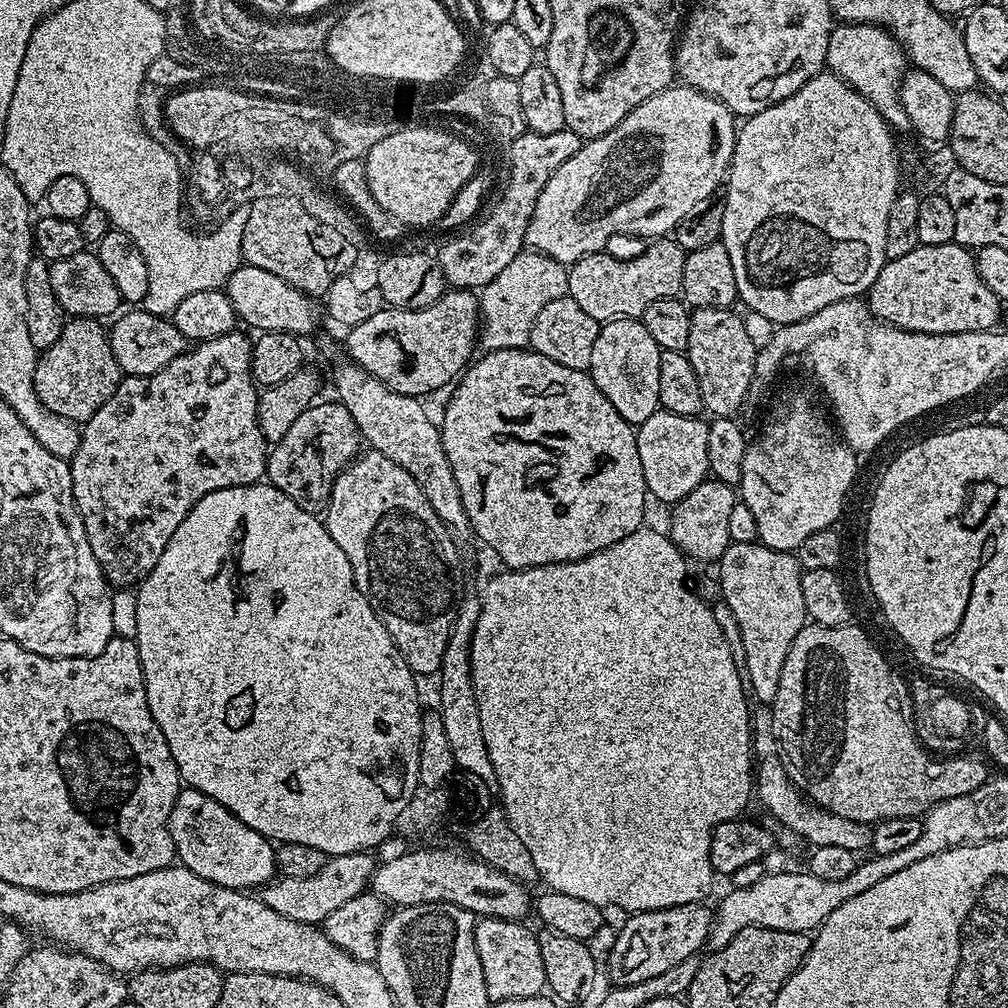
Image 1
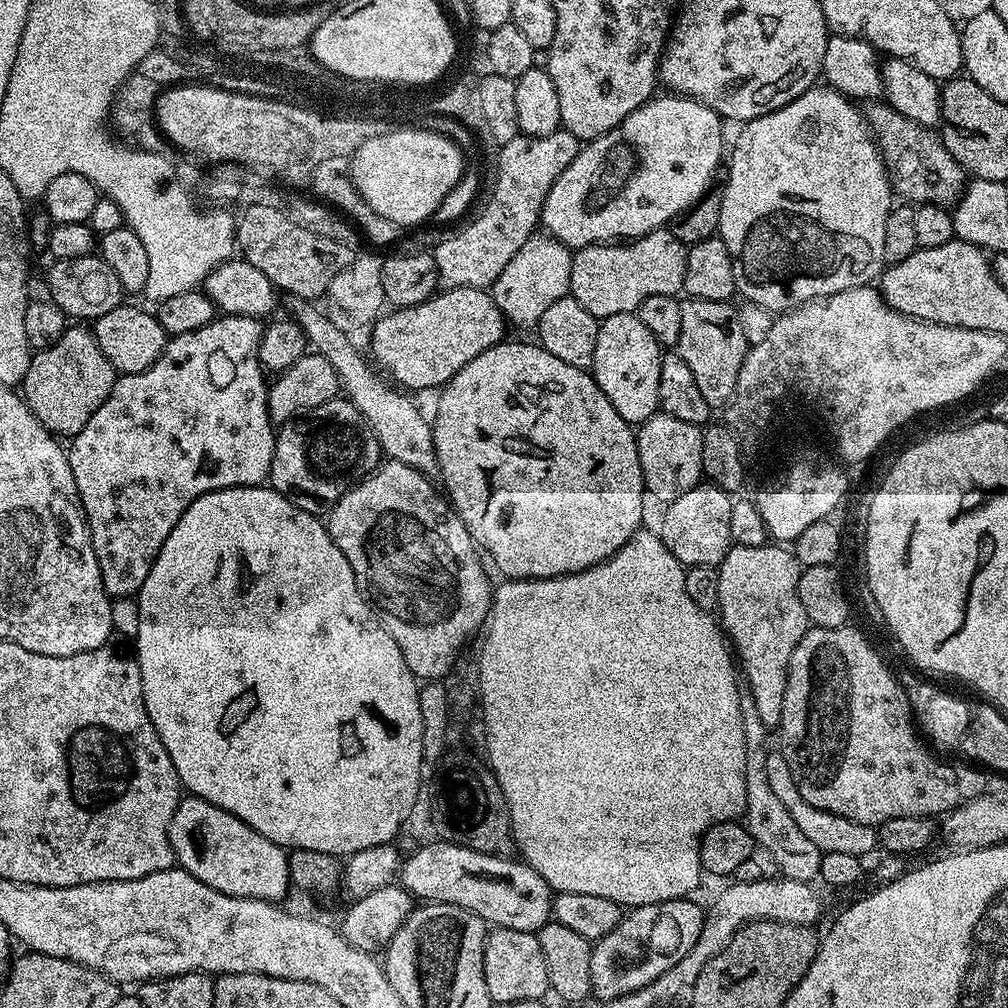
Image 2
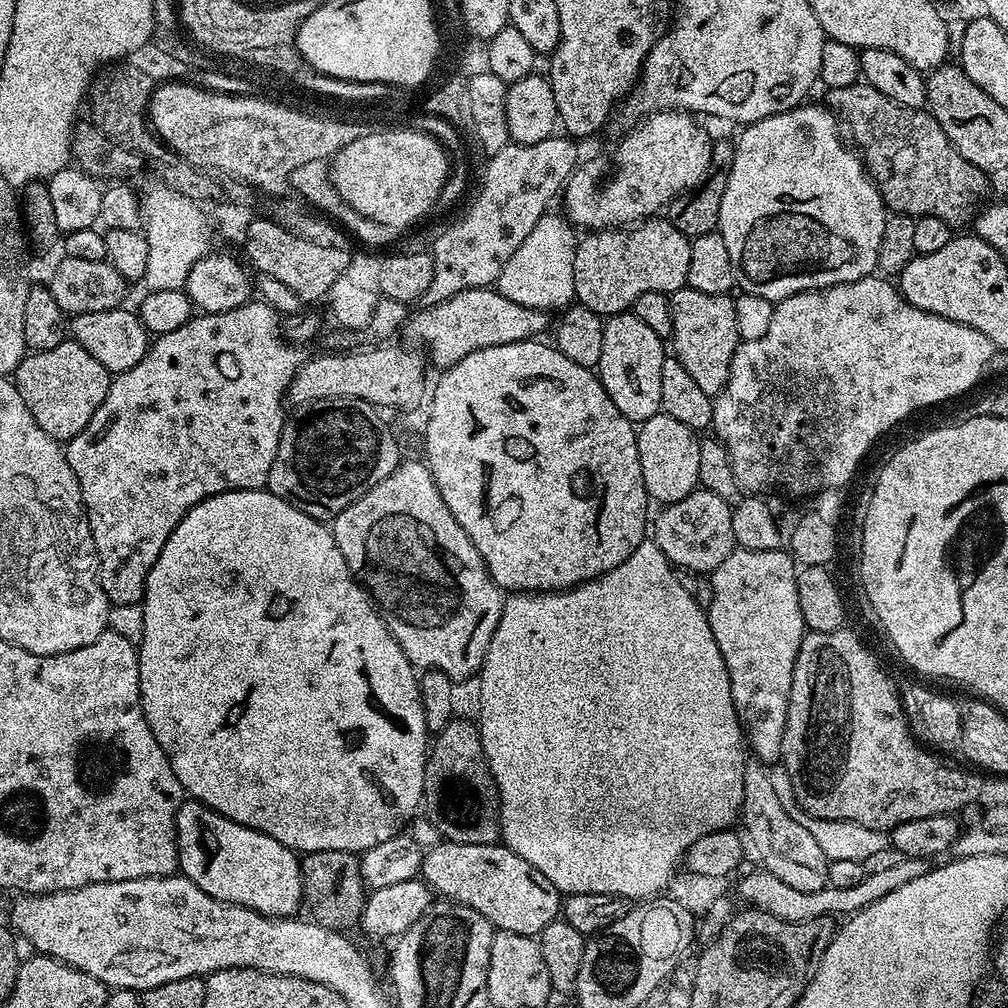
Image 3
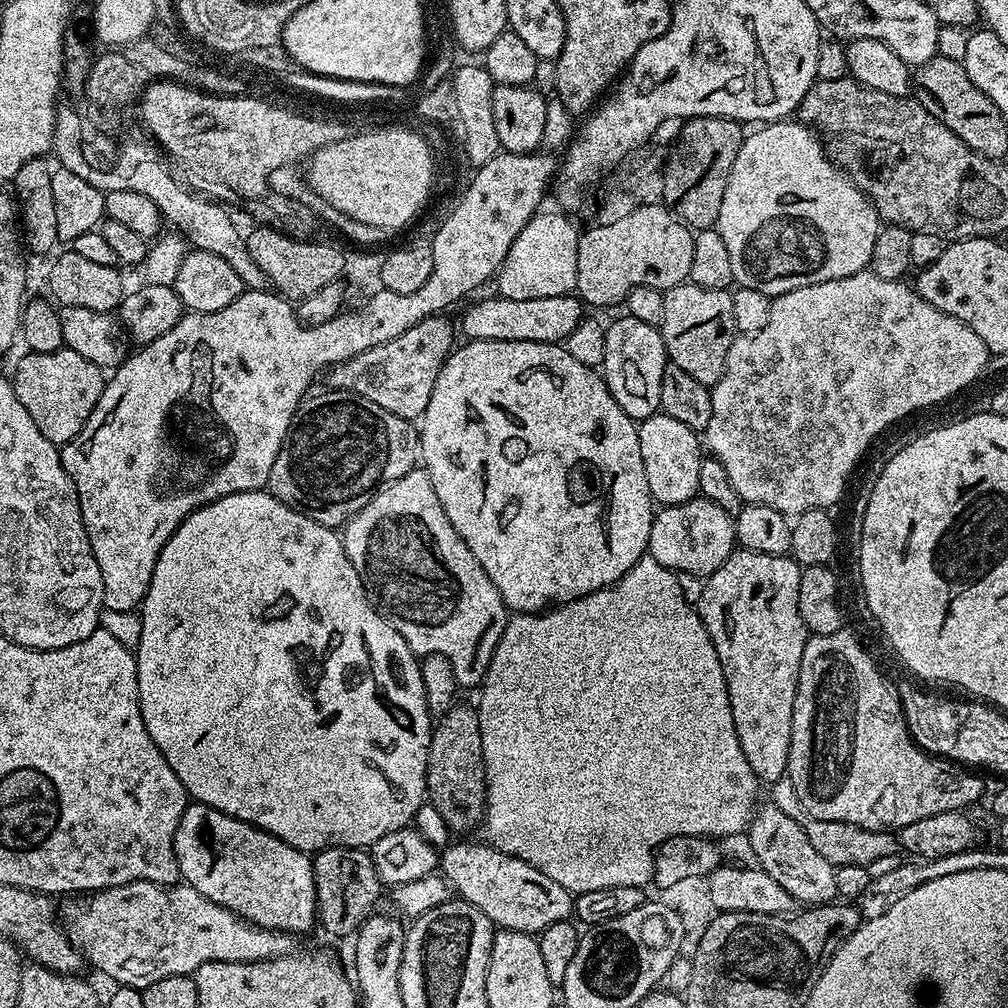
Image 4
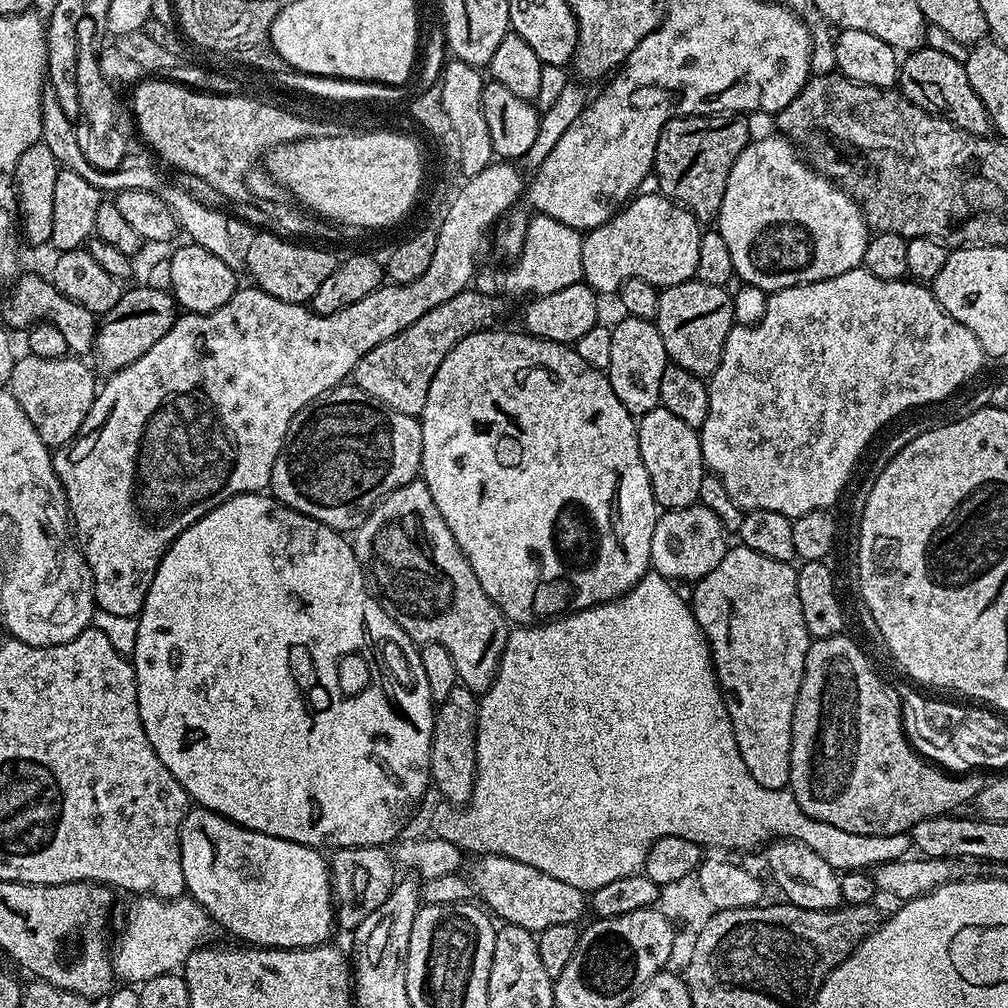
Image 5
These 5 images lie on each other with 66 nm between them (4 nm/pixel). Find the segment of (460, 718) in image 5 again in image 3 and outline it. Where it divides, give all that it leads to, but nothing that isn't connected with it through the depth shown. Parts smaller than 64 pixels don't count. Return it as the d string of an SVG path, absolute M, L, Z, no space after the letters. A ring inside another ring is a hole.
M453 718L441 732L435 733L430 744L428 753L428 765L424 767L424 799L423 803L428 804L426 815L432 821L437 833L443 839L459 844L494 844L501 839L500 835L500 795L494 774L488 765L488 759L482 746L480 729L475 723L468 720ZM444 788L465 788L468 792L473 792L472 800L476 803L477 820L455 820L456 812L448 804L443 804Z

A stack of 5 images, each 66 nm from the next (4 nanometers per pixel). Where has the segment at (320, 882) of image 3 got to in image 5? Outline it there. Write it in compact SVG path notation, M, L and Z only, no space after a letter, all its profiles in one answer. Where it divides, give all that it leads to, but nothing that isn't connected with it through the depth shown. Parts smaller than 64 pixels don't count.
M384 846L375 848L338 848L330 856L330 875L332 877L332 898L334 901L334 920L347 930L355 930L386 898L398 883L397 865Z

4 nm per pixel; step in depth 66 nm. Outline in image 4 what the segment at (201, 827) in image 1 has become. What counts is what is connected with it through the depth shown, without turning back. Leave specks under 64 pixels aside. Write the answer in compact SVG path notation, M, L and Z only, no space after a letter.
M195 802L189 803L178 822L174 850L180 863L183 883L198 890L198 894L210 898L210 902L218 902L218 906L230 910L249 924L289 934L308 932L312 927L317 927L316 887L309 853L300 852L276 836L263 832L261 828Z

